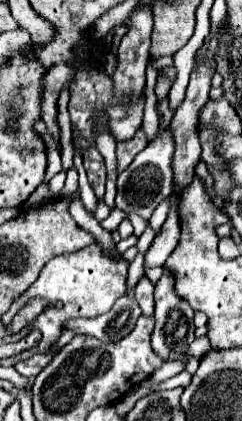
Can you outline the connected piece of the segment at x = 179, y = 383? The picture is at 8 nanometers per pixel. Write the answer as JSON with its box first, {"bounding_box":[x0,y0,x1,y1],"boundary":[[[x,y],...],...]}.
{"bounding_box":[152,370,192,392],"boundary":[[[184,370],[184,372],[180,372],[180,374],[176,374],[174,378],[152,386],[152,392],[156,392],[156,390],[172,390],[172,388],[186,388],[186,386],[190,384],[190,378],[192,378],[192,374],[188,374],[188,372]]]}

